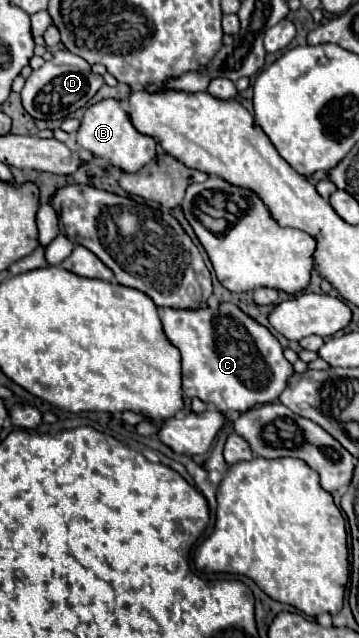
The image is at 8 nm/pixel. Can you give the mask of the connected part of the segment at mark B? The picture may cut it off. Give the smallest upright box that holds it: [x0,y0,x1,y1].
[77,99,157,171]

